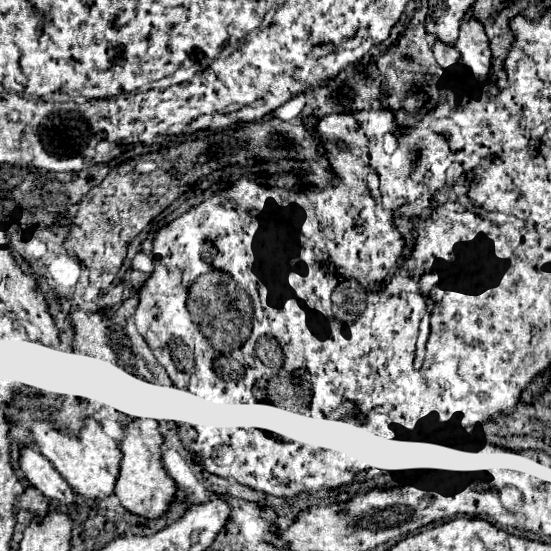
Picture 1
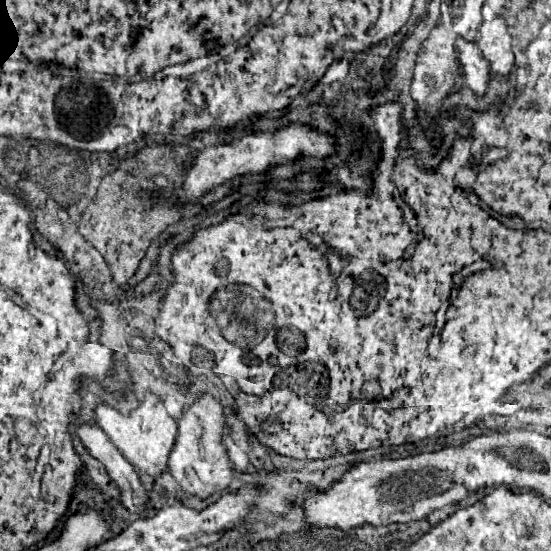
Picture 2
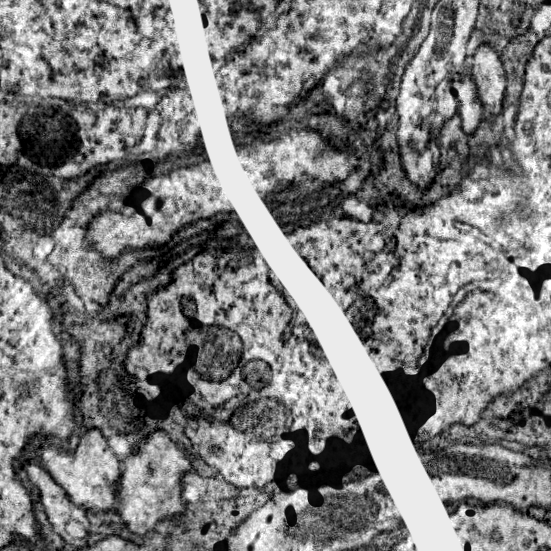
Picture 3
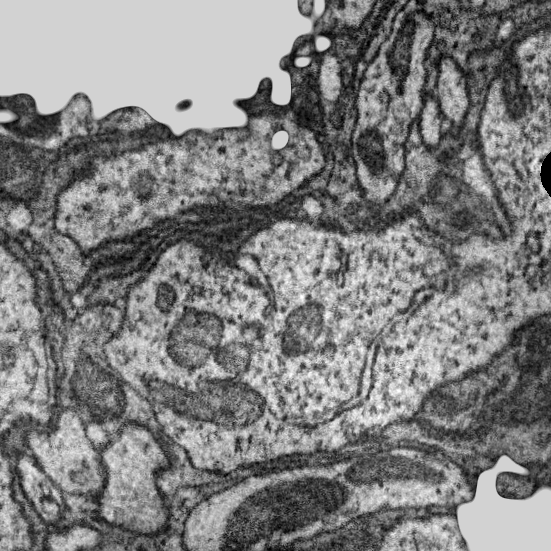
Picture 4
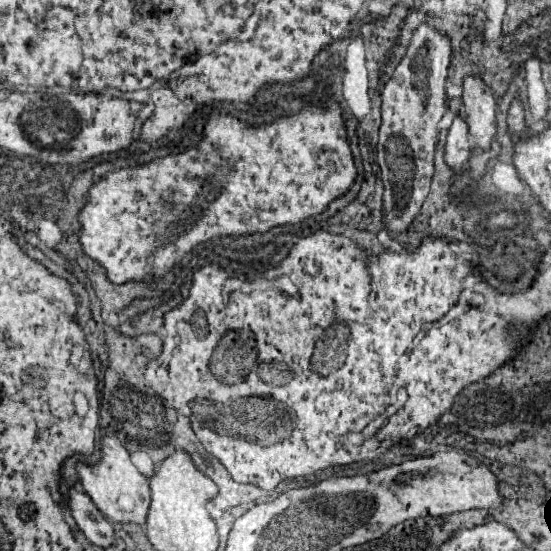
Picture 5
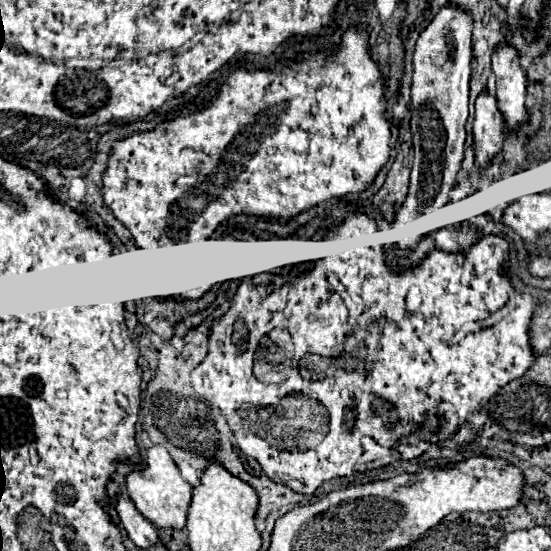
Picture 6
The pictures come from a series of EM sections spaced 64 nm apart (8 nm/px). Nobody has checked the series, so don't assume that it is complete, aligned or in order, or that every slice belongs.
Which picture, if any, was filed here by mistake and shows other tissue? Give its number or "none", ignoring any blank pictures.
none

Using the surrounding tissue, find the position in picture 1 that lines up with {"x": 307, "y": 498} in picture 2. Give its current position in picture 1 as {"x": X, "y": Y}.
{"x": 257, "y": 528}

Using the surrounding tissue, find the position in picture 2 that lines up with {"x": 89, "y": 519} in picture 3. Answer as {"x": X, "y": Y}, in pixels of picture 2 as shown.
{"x": 152, "y": 492}

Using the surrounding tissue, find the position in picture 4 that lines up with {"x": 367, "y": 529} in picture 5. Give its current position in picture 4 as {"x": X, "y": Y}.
{"x": 323, "y": 521}

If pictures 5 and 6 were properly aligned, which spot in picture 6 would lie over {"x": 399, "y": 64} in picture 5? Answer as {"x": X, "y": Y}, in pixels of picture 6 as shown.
{"x": 428, "y": 20}

